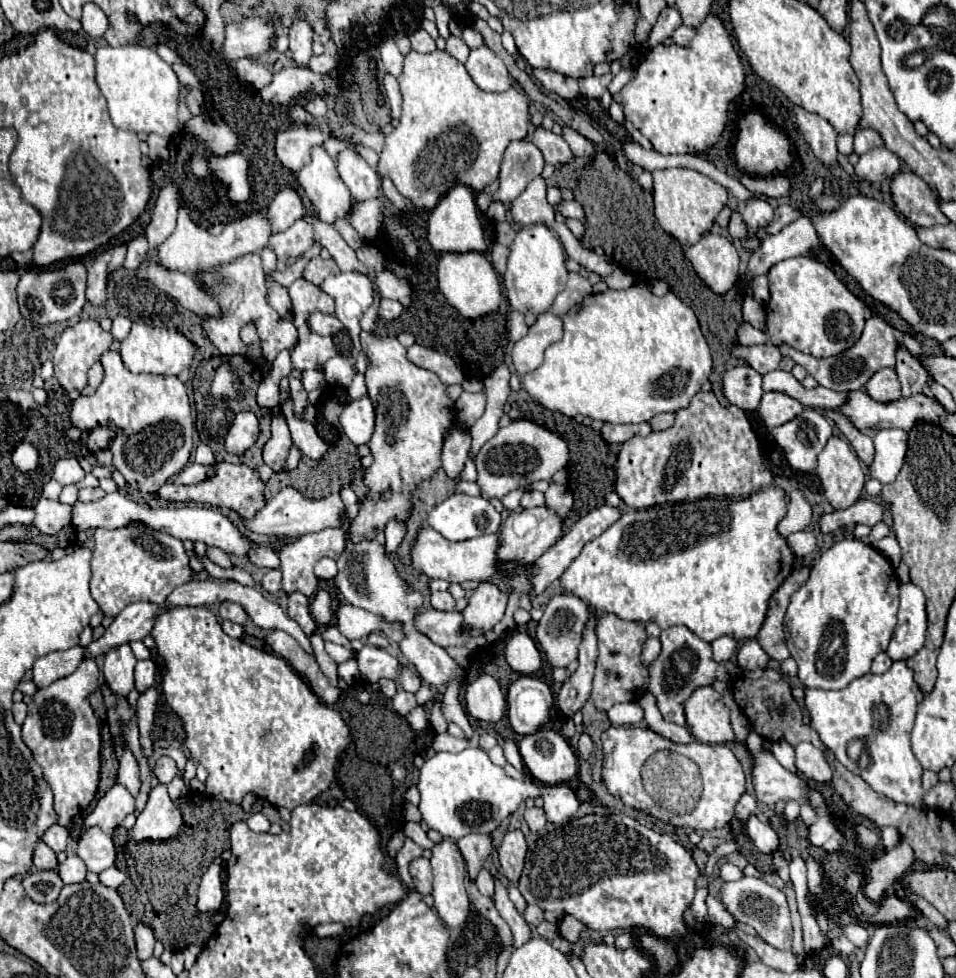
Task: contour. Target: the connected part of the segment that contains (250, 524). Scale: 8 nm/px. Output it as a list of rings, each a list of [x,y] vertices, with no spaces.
[[[285,488],[283,492],[279,492],[273,500],[269,500],[253,518],[241,518],[241,524],[245,526],[245,530],[253,532],[253,534],[261,534],[266,536],[266,541],[275,541],[286,537],[297,538],[309,532],[319,532],[327,526],[339,526],[339,514],[345,508],[343,500],[335,494],[323,498],[323,500],[307,500],[305,496],[299,496],[299,492],[295,492],[295,488]]]

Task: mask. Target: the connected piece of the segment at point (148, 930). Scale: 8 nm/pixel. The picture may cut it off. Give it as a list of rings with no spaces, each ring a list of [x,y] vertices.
[[[139,922],[135,924],[135,942],[137,942],[137,958],[139,960],[147,960],[153,956],[153,944],[155,944],[155,936],[153,936],[153,928]]]

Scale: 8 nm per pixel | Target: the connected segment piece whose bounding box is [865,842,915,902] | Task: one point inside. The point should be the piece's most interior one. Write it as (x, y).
(882, 871)

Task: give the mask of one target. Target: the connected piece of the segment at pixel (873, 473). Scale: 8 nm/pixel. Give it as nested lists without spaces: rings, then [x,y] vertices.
[[[879,430],[873,436],[875,456],[869,464],[869,476],[881,484],[889,484],[897,478],[903,458],[907,452],[907,432],[905,430]]]

